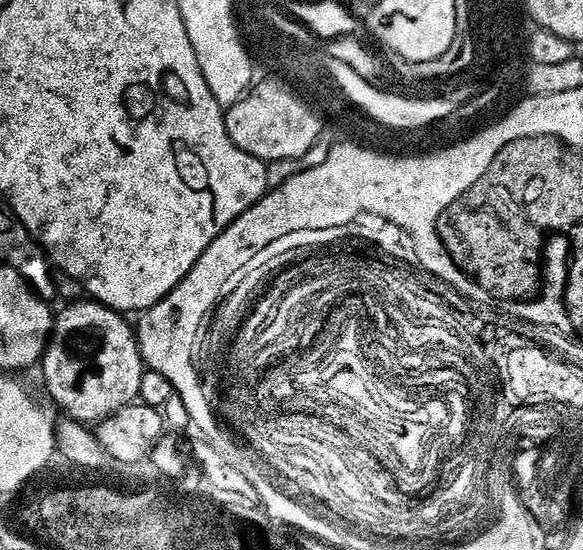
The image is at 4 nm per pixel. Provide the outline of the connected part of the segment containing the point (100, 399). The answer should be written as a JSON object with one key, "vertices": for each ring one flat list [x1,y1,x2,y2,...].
{"vertices":[[75,300,68,310,58,311,53,322,53,337,50,339,47,353,41,359,41,371,47,381,47,390,51,398,64,410,72,422,98,424,112,414,132,405,140,397,142,376,145,363,139,351,139,340,126,317,118,310,110,310,94,300]]}

